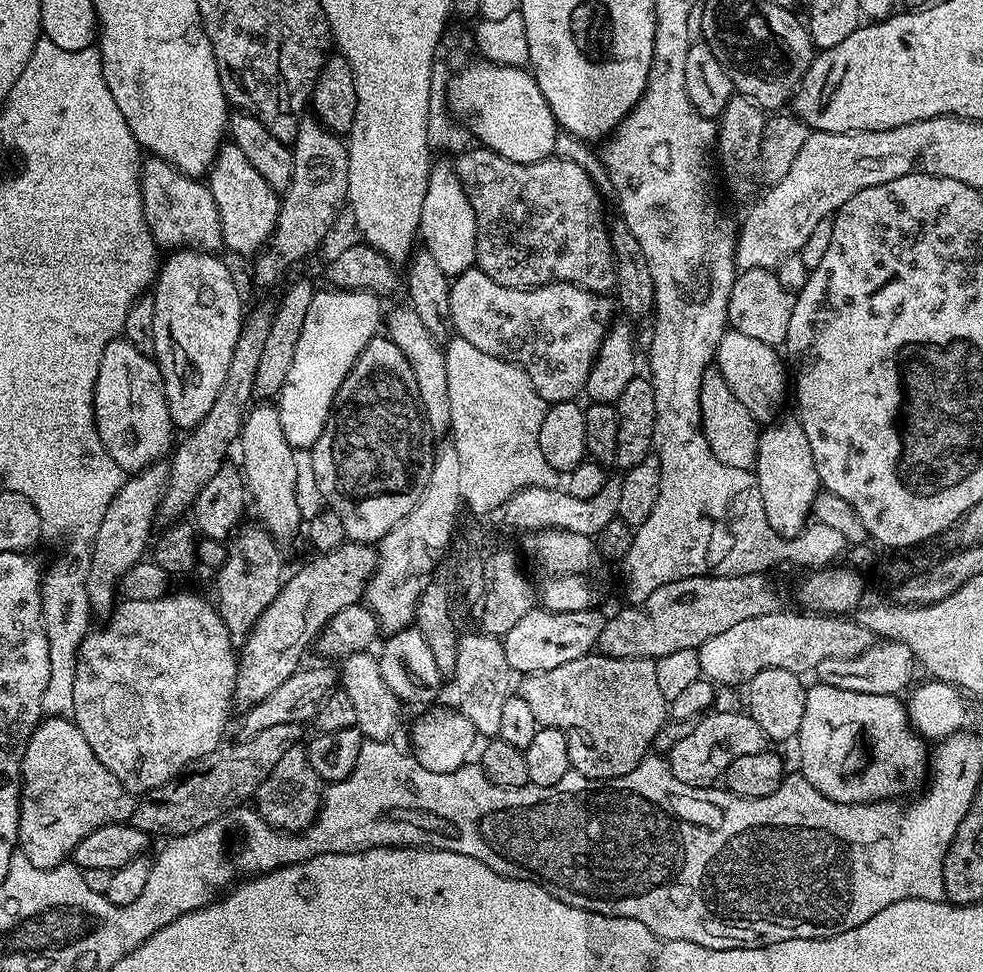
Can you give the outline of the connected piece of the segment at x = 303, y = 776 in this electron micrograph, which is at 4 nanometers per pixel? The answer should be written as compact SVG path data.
M297 746L286 750L282 758L278 758L278 766L270 770L270 774L262 782L254 797L255 811L277 832L295 834L304 831L314 823L320 812L322 799L322 781L320 776L310 766L307 751Z

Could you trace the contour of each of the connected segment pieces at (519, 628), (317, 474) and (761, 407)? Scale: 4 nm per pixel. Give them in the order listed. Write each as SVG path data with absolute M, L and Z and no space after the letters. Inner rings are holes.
M596 610L574 613L539 611L524 613L502 636L506 662L513 673L554 670L554 666L562 666L562 662L574 662L574 658L589 655L604 629L605 617L599 616L601 613Z
M378 334L362 350L350 374L342 382L332 403L326 426L310 451L314 462L314 478L322 490L326 508L338 516L349 541L375 545L418 502L424 489L425 476L432 466L433 449L428 448L426 425L414 391L415 380L410 363L398 346Z
M725 331L724 337L716 348L715 367L722 374L726 386L746 406L755 418L757 425L767 426L777 419L780 407L784 404L784 391L789 391L790 380L784 377L784 364L775 347L758 342L756 338L746 338L741 332Z

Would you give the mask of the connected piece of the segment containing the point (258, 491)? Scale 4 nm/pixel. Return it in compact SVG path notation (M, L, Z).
M260 402L255 408L256 405L245 415L238 437L240 456L244 459L242 471L246 492L250 497L251 511L252 508L256 511L255 519L262 525L263 531L273 541L288 540L302 528L298 494L294 490L294 449L286 442L286 434L282 434L282 424L275 407L271 403Z

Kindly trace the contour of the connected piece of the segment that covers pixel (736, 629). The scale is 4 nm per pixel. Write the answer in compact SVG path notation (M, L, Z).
M777 610L758 618L746 618L746 622L714 634L714 638L702 642L696 652L701 673L720 686L743 685L764 668L811 673L818 662L826 662L826 658L854 658L874 643L872 632L866 630L866 626L858 626L855 619L796 612Z

